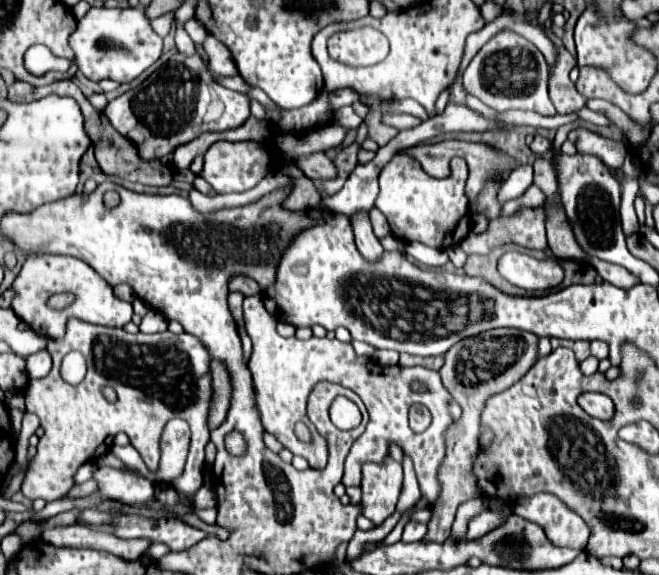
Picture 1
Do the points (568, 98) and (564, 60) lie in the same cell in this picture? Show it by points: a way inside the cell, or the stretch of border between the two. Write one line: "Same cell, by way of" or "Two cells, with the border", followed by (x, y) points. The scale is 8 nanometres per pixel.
Same cell, by way of (567, 97)

